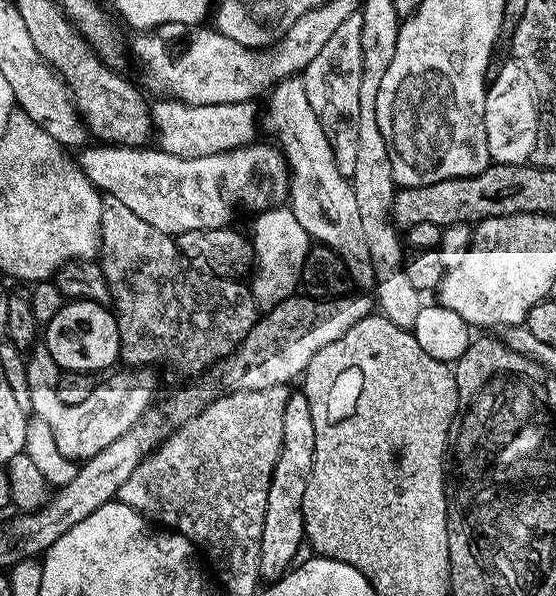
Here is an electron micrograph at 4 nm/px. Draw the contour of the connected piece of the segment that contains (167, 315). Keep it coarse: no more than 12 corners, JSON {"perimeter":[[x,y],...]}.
{"perimeter":[[110,200],[99,264],[126,366],[200,375],[251,331],[248,284]]}

